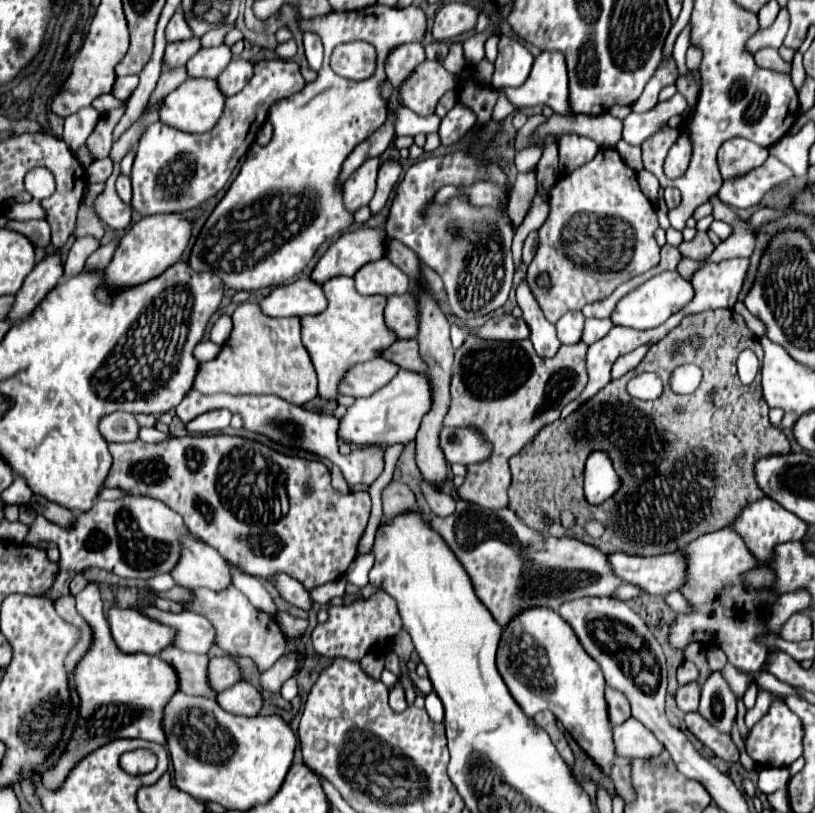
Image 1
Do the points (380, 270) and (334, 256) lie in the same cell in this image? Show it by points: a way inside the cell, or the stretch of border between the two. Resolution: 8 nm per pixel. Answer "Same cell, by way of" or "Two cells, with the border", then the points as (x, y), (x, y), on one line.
Two cells, with the border (354, 277), (354, 274), (364, 264), (375, 262), (384, 256)

